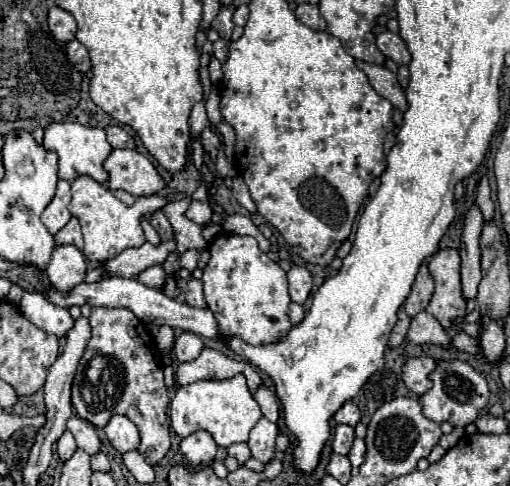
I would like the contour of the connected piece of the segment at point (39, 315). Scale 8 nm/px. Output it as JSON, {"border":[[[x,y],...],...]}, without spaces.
{"border":[[[26,291],[20,301],[20,311],[36,327],[40,327],[42,331],[52,333],[56,337],[64,337],[74,325],[74,319],[70,317],[68,309],[48,303],[40,293]]]}

